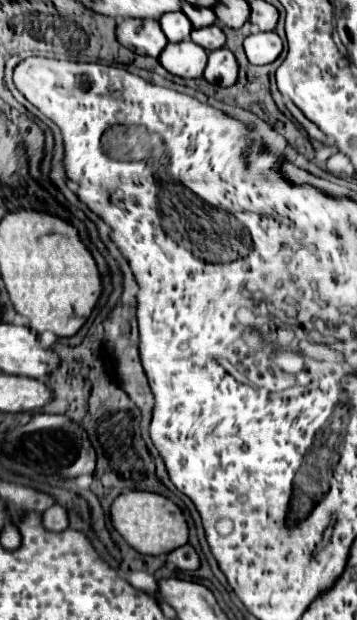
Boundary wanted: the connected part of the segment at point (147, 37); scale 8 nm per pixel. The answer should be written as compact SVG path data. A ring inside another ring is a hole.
M120 19L116 25L116 39L124 47L132 47L138 55L158 57L166 47L168 39L164 37L158 21L136 21L136 19Z

